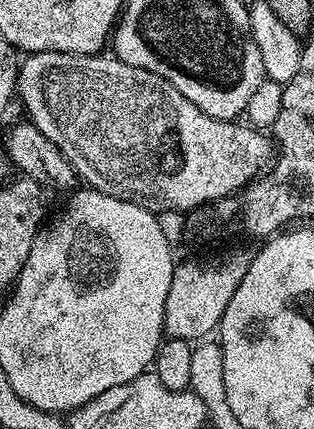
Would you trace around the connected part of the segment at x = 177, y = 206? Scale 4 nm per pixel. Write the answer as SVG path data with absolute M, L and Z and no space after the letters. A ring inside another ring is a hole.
M33 52L24 55L19 66L17 100L18 103L23 103L23 108L27 111L26 119L35 124L37 130L41 130L41 134L45 134L45 138L49 138L49 142L53 142L53 146L57 146L57 150L61 150L61 154L65 154L65 158L69 158L76 177L86 187L93 188L96 192L116 196L125 202L133 202L156 214L160 212L186 214L192 208L200 208L203 204L231 196L240 188L244 188L246 184L258 180L260 176L264 175L265 169L273 160L273 140L266 131L252 127L247 122L213 118L209 114L205 114L205 110L197 110L197 106L193 106L193 102L189 102L189 98L185 98L185 94L181 94L177 90L177 86L165 82L165 78L161 78L149 70L129 66L118 60L113 54L86 56L85 54L61 54L60 52Z

